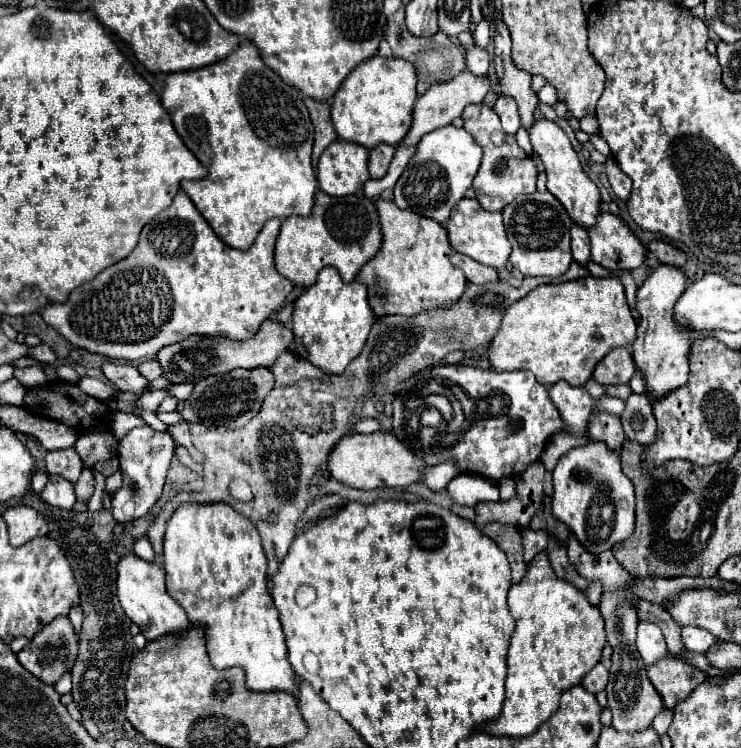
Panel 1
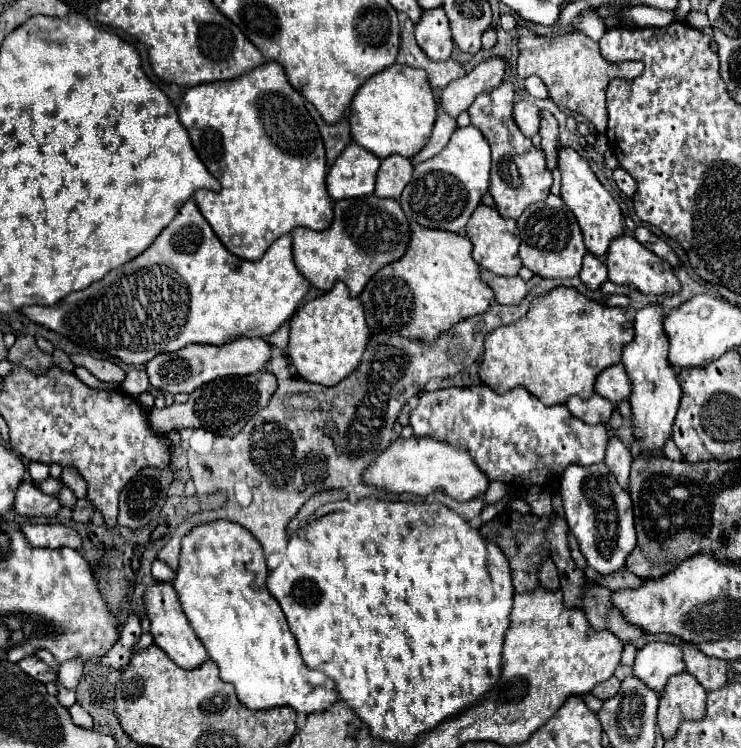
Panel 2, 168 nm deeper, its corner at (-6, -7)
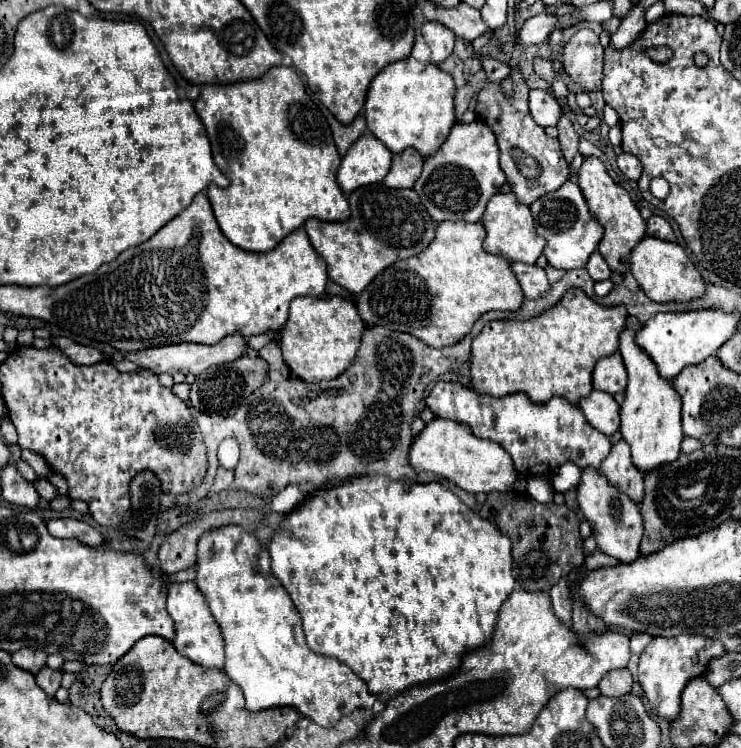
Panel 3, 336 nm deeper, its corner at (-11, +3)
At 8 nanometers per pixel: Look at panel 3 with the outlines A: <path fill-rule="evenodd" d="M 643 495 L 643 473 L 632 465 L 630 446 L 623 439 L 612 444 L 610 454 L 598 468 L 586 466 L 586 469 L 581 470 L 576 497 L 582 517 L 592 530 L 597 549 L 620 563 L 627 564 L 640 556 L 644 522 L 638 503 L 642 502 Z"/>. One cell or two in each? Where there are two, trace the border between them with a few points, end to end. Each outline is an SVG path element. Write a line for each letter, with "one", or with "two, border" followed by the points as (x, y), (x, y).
A: two, border (599, 468), (599, 471), (612, 484), (616, 485), (637, 503)

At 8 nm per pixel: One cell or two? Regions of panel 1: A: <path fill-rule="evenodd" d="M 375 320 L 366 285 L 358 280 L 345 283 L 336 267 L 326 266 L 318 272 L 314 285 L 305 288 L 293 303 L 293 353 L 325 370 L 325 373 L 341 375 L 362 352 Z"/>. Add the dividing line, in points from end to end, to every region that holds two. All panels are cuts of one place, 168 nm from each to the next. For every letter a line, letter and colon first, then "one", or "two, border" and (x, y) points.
A: one

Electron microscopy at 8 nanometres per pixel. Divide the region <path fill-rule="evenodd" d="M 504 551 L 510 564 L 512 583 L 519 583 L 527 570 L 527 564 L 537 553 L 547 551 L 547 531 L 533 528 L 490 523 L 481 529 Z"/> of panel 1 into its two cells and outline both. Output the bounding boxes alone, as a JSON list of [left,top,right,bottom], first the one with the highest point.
[[481,522,527,583],[521,526,547,564]]

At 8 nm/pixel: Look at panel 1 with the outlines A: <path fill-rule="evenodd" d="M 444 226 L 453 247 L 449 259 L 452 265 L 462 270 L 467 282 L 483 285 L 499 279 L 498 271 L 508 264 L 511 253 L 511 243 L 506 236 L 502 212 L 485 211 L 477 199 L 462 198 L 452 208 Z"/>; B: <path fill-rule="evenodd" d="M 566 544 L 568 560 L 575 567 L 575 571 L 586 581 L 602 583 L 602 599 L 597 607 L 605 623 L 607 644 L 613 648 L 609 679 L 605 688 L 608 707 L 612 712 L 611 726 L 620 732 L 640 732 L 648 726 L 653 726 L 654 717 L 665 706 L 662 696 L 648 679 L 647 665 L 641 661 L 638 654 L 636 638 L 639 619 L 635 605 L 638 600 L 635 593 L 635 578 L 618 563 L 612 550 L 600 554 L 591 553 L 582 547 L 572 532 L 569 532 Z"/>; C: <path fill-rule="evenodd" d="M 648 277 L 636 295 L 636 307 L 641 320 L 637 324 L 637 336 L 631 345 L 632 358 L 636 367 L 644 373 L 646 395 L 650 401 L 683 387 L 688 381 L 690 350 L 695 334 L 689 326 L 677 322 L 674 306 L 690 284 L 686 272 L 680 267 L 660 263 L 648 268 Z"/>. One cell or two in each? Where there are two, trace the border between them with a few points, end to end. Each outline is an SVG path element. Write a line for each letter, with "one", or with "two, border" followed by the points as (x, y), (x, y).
A: two, border (453, 248), (493, 267), (497, 271)
B: one
C: one

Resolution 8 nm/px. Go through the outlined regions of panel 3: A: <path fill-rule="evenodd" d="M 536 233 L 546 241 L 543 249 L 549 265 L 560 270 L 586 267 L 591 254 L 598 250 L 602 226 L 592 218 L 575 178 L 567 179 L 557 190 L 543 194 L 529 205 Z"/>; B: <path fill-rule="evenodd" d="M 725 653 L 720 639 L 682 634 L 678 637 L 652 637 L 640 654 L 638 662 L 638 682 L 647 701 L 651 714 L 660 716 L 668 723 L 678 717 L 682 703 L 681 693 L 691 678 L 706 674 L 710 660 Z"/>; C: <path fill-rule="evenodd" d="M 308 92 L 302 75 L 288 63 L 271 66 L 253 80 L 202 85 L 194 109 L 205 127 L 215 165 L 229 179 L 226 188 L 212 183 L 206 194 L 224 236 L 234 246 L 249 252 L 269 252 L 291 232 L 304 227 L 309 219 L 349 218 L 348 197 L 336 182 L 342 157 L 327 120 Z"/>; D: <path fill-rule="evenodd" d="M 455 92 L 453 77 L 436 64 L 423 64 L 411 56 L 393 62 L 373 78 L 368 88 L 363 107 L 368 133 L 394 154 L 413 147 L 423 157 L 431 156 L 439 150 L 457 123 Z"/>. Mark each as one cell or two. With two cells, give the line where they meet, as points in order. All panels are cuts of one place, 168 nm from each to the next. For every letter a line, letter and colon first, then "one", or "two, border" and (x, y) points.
A: one
B: one
C: one
D: one

